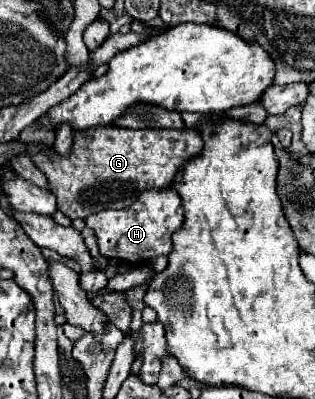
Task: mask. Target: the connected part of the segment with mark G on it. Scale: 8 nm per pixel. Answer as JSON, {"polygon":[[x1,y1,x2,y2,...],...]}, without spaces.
{"polygon":[[109,124,91,128,85,134,75,132,69,156,59,156,55,150,41,148,35,150,31,160,47,176,47,186,57,198,57,208,69,220,85,220,93,212,107,208,127,208,145,190,171,186,183,162,201,150,201,134,191,128,129,130]]}

